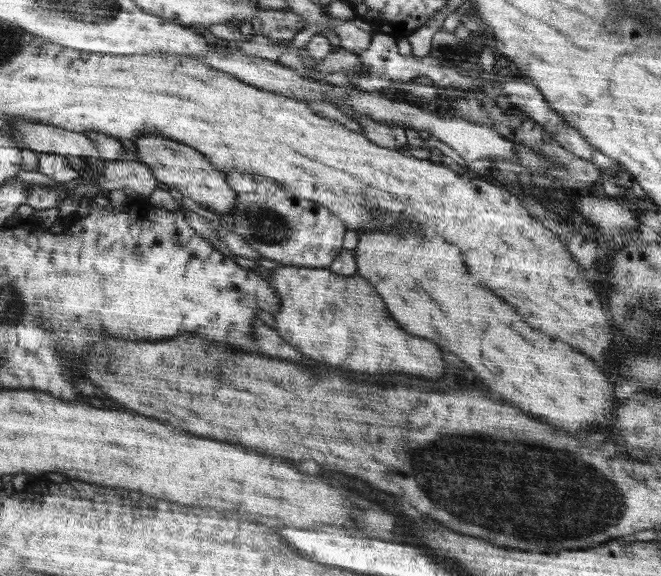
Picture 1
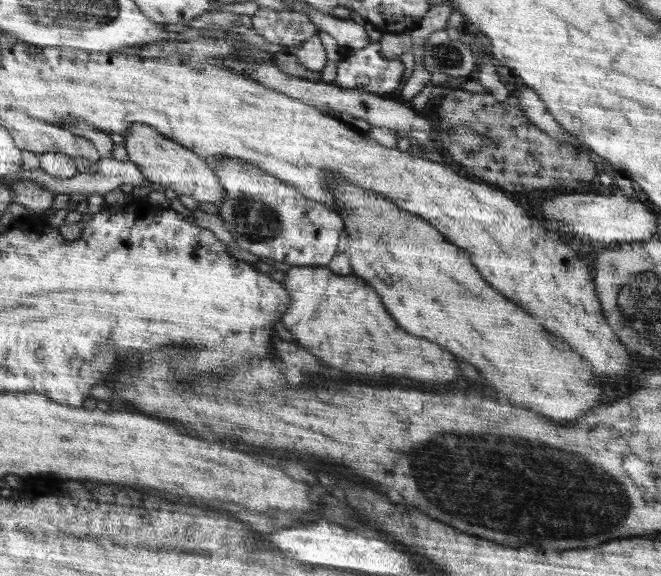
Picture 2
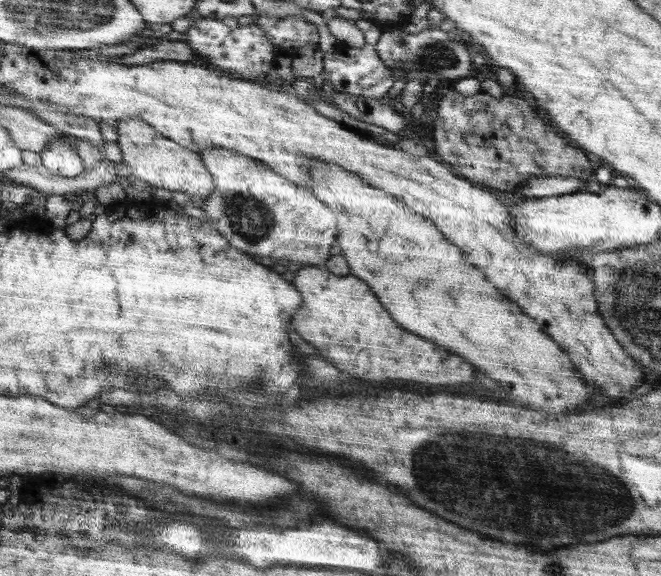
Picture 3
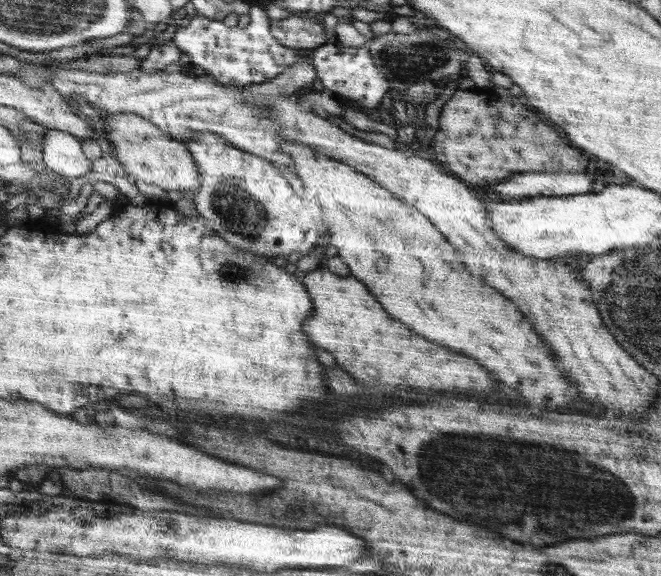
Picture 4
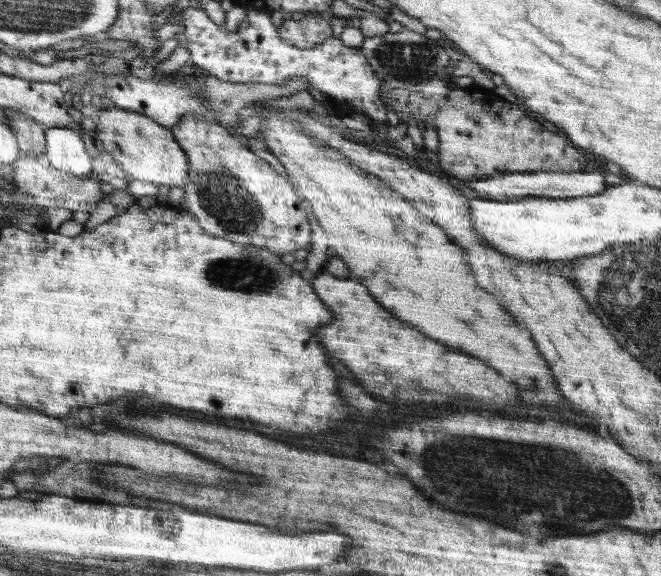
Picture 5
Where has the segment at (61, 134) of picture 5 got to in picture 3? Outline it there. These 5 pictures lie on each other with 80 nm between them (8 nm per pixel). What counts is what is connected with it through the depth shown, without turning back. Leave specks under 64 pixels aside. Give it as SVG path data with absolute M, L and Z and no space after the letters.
M54 139L40 156L41 164L58 176L72 178L84 172L82 157L66 139Z

